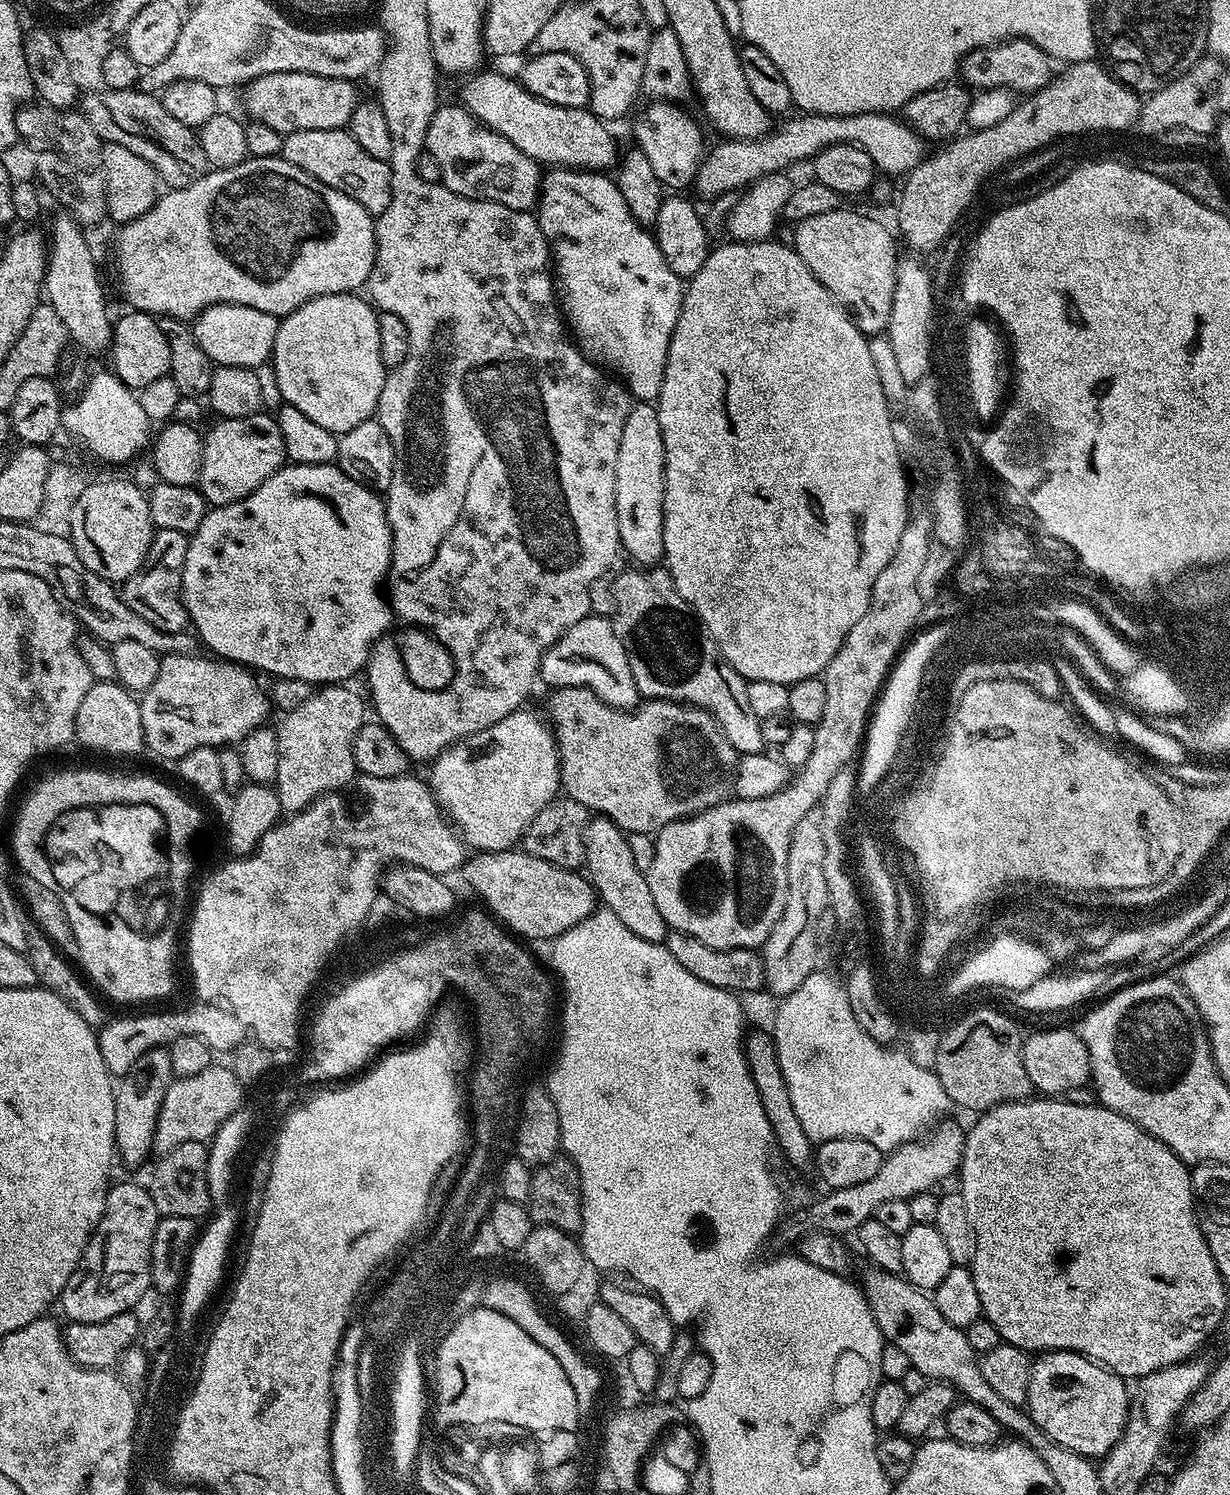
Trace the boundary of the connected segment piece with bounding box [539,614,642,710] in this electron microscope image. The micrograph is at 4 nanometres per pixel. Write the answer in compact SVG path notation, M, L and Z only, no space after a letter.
M589 615L574 626L554 646L546 650L540 663L539 679L552 684L553 689L582 686L594 690L611 708L632 710L641 703L642 697L630 674L630 662L611 619L607 616Z

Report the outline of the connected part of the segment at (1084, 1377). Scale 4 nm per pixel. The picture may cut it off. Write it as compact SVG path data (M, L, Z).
M1041 1352L1032 1360L1026 1411L1050 1439L1058 1442L1058 1446L1066 1446L1089 1458L1103 1458L1124 1433L1129 1399L1129 1385L1115 1372L1087 1356L1080 1356L1077 1352Z

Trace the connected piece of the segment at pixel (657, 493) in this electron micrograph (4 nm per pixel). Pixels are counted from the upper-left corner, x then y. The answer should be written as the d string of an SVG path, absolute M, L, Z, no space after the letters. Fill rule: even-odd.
M633 403L630 414L626 414L626 426L622 426L622 442L618 442L618 467L614 469L614 502L618 510L618 538L623 555L628 555L635 565L656 566L664 558L664 443L662 442L662 426L658 422L658 410L655 403Z

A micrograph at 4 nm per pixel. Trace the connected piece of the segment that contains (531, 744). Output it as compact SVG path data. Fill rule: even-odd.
M529 710L502 718L494 726L451 744L431 761L430 787L436 801L458 829L465 845L476 852L506 852L521 843L538 810L557 799L560 755L555 735Z

